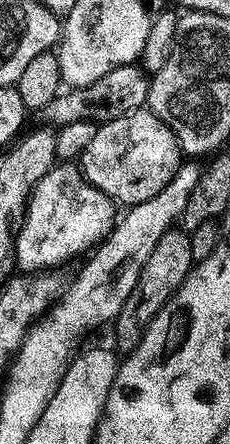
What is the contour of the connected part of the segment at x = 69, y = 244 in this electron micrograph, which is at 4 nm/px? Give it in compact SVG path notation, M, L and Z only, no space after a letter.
M57 163L39 179L33 188L24 221L16 231L16 264L21 269L22 267L25 269L49 269L52 265L61 265L64 261L79 256L80 253L88 254L109 236L118 213L119 209L113 198L93 185L76 164Z

